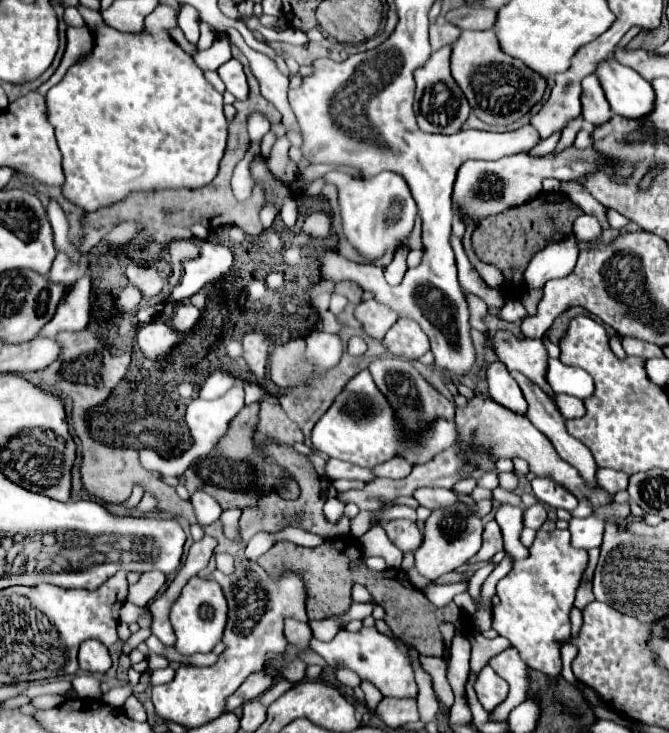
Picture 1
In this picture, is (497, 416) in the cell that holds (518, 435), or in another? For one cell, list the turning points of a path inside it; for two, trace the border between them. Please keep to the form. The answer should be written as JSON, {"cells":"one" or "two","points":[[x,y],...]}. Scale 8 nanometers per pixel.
{"cells":"one","points":[[505,428]]}

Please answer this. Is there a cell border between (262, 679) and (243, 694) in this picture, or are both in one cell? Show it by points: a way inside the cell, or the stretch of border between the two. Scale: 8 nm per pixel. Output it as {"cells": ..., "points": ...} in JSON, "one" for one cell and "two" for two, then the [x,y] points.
{"cells":"one","points":[[252,689]]}

